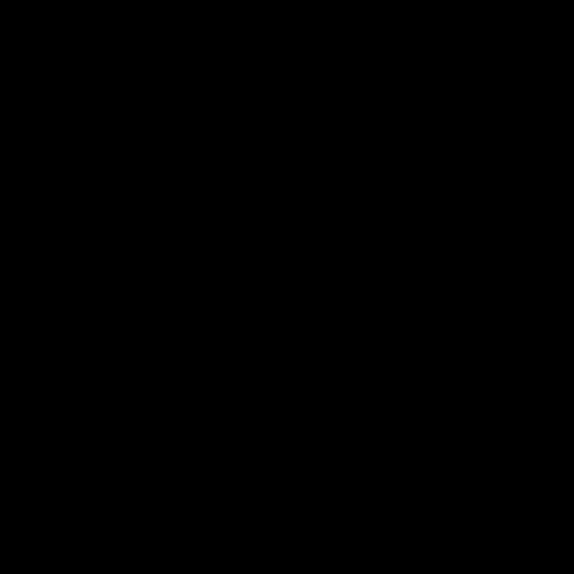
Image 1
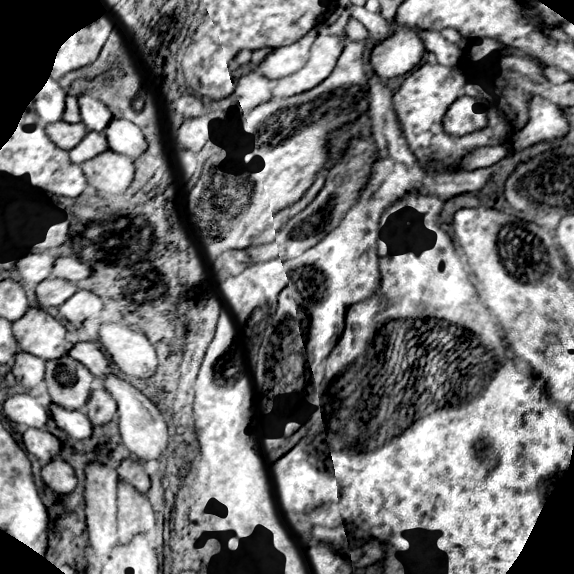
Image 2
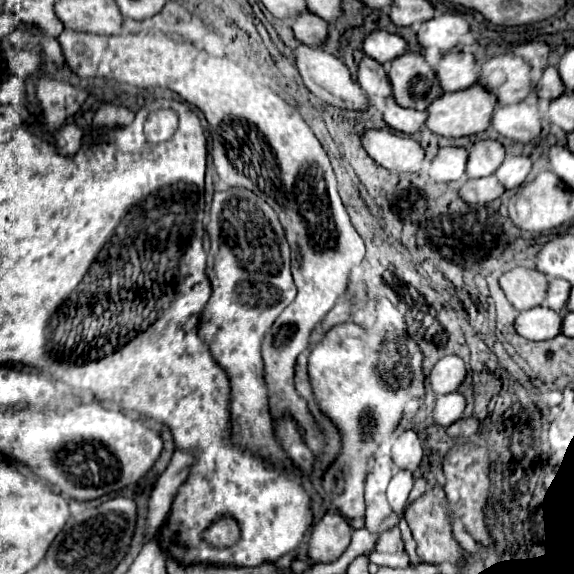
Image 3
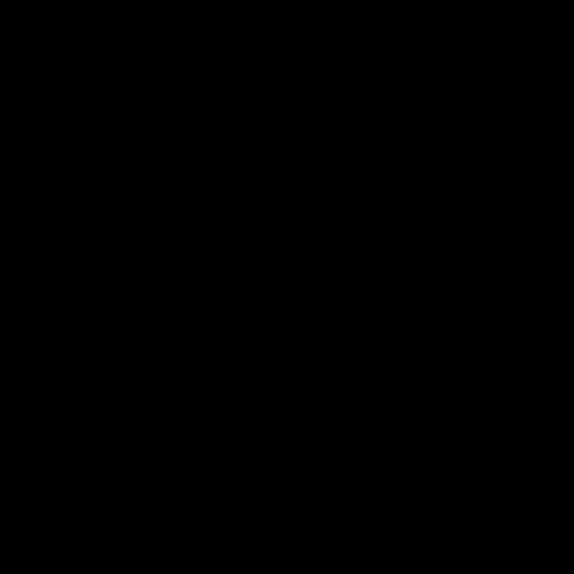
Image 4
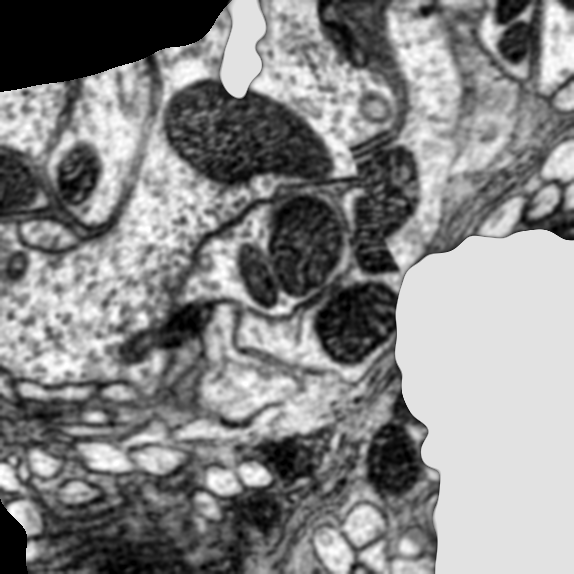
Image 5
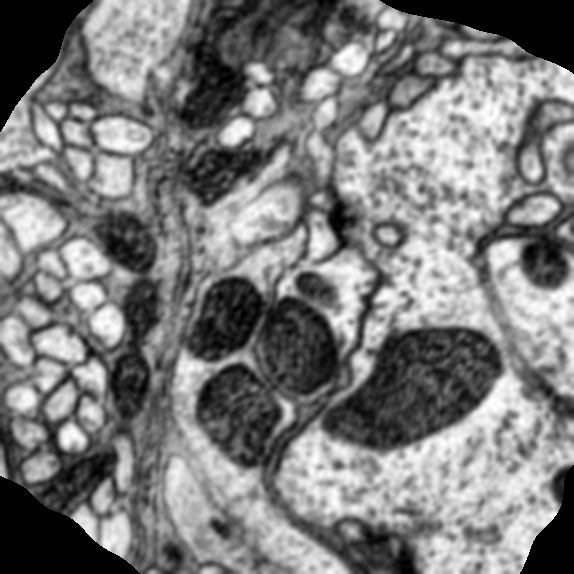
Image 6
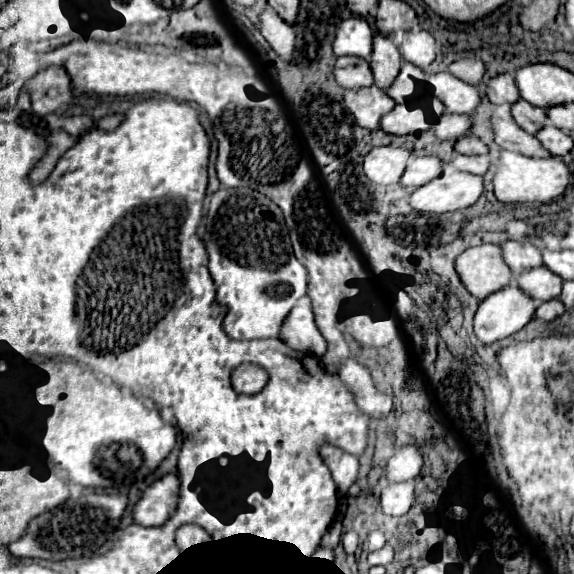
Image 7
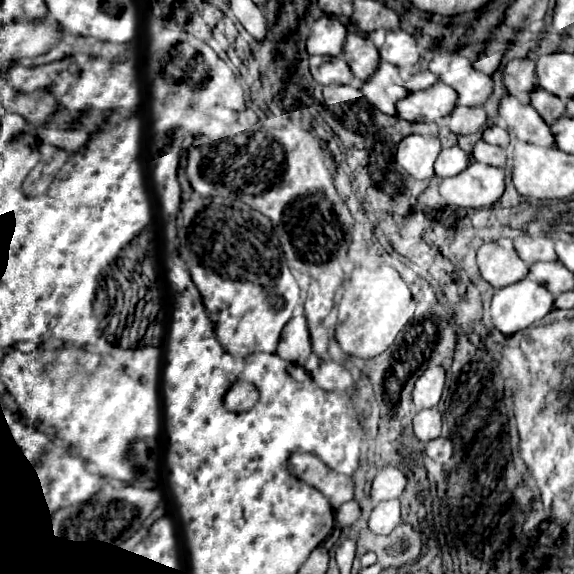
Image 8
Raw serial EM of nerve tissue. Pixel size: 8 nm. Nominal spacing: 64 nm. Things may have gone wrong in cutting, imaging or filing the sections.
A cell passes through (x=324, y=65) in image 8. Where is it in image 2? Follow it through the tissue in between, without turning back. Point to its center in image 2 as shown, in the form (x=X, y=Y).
(x=101, y=406)

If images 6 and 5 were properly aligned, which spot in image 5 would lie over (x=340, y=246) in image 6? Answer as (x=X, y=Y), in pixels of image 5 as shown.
(x=211, y=303)

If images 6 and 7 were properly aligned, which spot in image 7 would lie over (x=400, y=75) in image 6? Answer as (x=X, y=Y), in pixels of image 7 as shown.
(x=343, y=512)

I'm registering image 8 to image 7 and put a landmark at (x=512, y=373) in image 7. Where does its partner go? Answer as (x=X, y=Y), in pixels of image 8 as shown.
(x=538, y=358)

